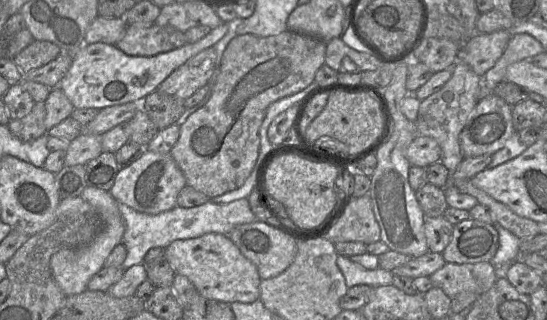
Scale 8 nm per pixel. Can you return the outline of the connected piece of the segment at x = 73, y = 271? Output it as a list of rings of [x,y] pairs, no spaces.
[[[87,186],[85,191],[82,192],[81,197],[97,210],[102,220],[102,228],[94,240],[86,247],[61,249],[51,257],[50,268],[53,278],[66,296],[80,294],[87,289],[88,282],[103,268],[112,250],[122,243],[125,232],[125,225],[118,208],[118,202],[109,191]]]

